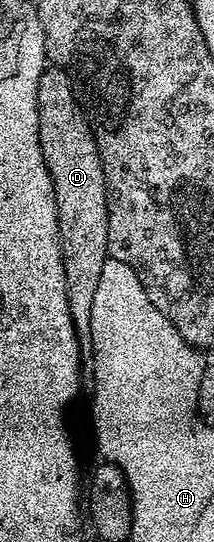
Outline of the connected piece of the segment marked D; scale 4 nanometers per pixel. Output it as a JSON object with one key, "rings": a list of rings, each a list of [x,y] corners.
{"rings":[[[51,65],[41,73],[41,81],[37,85],[37,105],[39,144],[53,181],[53,202],[57,205],[59,248],[65,265],[65,297],[69,297],[69,317],[75,326],[75,340],[79,342],[79,358],[87,361],[93,353],[93,297],[97,293],[97,280],[101,277],[101,265],[105,265],[109,258],[107,182],[95,134],[91,132],[91,122],[83,112],[69,77],[61,68]]]}

